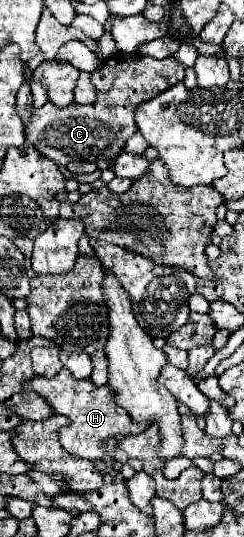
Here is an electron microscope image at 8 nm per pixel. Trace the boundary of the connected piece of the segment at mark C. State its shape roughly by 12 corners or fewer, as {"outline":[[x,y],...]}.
{"outline":[[115,53],[93,105],[35,107],[27,141],[59,165],[117,157],[135,107],[177,85],[173,57]]}

